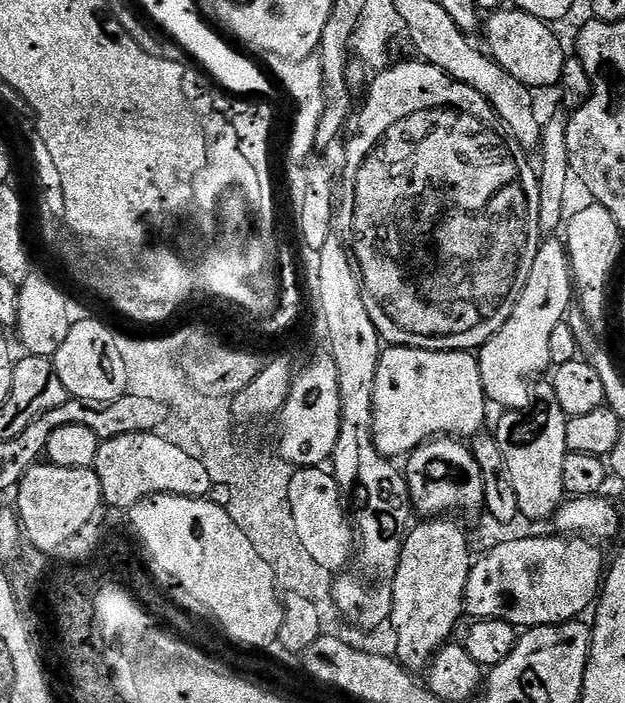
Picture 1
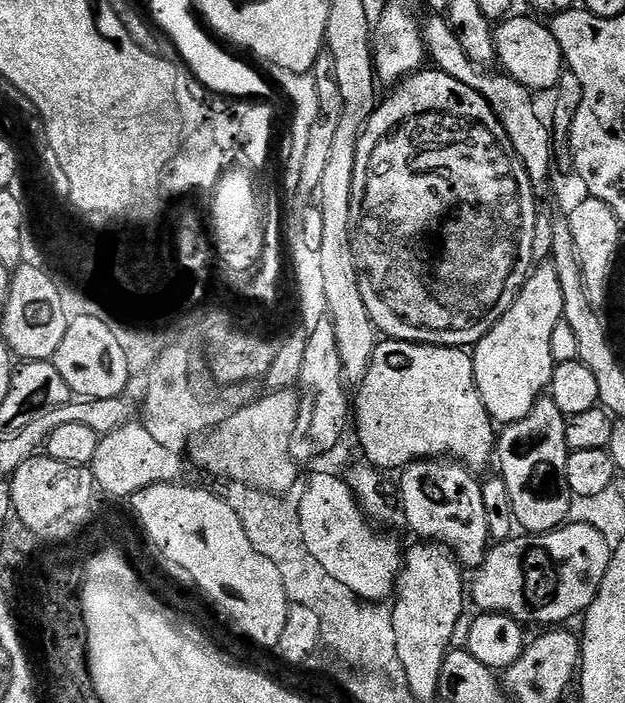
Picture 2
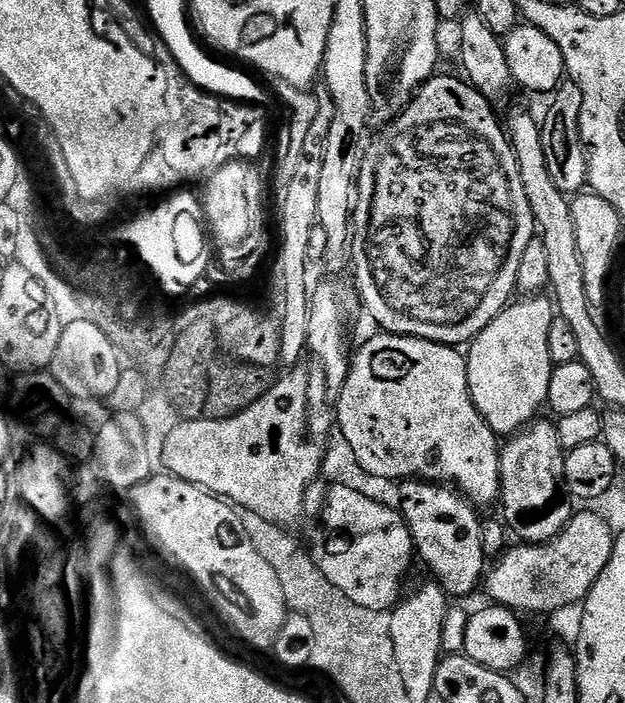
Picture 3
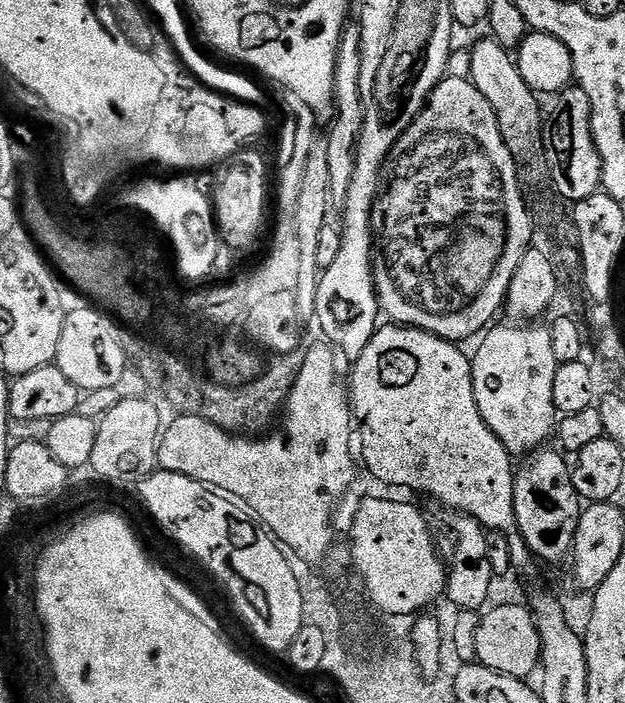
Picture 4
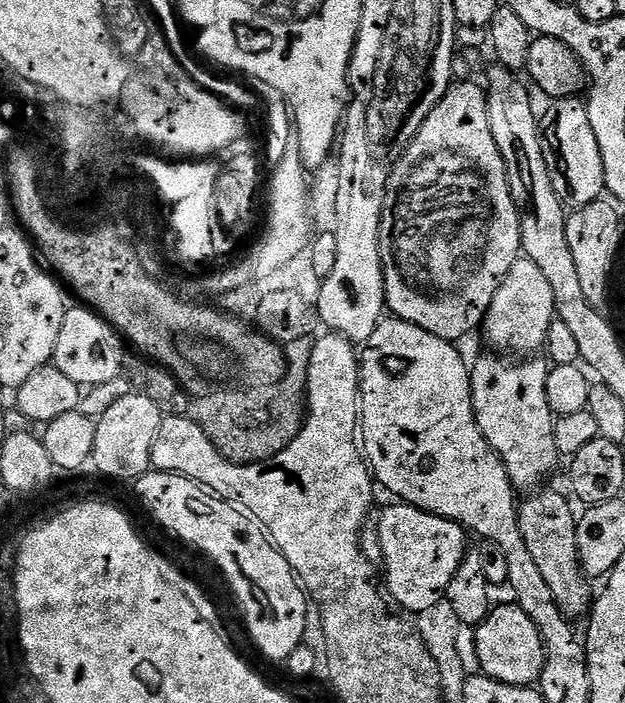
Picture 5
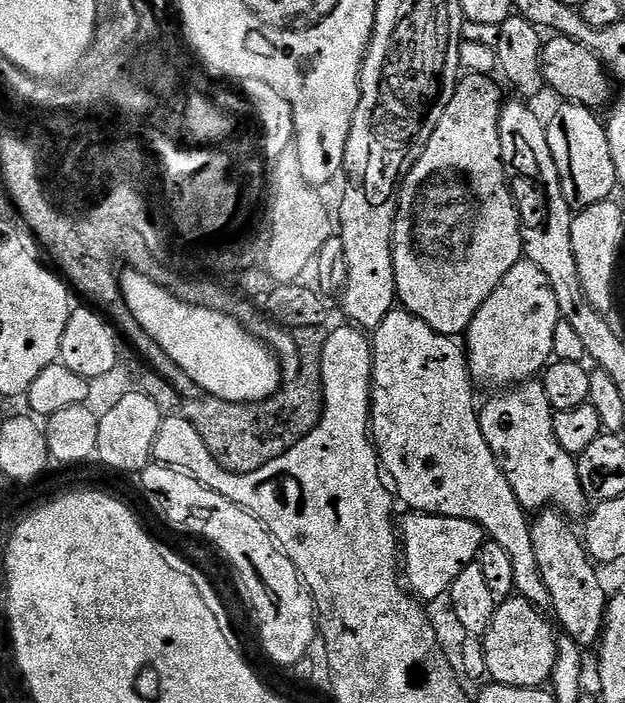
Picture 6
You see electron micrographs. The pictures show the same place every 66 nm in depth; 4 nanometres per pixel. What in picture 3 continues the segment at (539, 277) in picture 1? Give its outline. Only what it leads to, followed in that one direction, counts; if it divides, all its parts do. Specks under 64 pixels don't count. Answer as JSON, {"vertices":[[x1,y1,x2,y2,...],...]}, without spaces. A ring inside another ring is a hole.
{"vertices":[[544,294,520,299,524,300,517,299,503,308,498,318,479,332,466,348,468,385,474,406,492,431,504,438,527,428,541,415,540,407,543,409,548,402,554,367,550,358,553,301]]}

